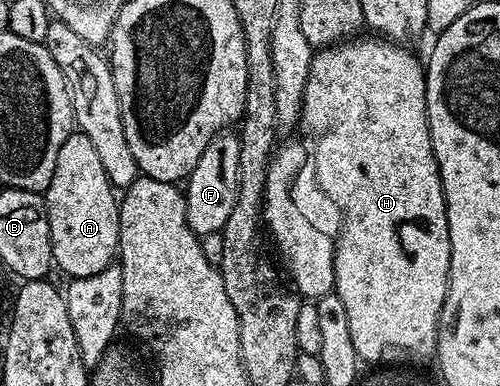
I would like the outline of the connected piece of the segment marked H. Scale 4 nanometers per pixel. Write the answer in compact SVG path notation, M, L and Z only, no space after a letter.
M355 36L345 42L339 42L336 46L327 46L319 49L314 55L310 71L308 72L308 84L304 88L304 100L302 101L302 120L301 125L315 126L318 130L326 130L318 138L318 147L312 150L312 165L314 167L314 175L318 178L320 188L342 209L344 221L342 228L338 232L338 237L334 244L334 288L333 293L340 296L340 301L344 303L344 313L348 316L348 332L352 335L352 348L356 348L359 359L363 363L366 362L390 362L386 364L394 364L397 358L426 358L435 353L438 345L438 317L442 314L442 305L446 299L446 289L450 283L450 237L448 236L448 216L446 215L446 201L444 200L444 188L440 180L440 172L436 164L436 156L432 152L432 140L428 132L428 116L426 115L426 72L423 63L418 63L418 58L413 54L413 49L407 48L405 45L389 41L381 36L369 36L370 38L362 38L363 36Z

